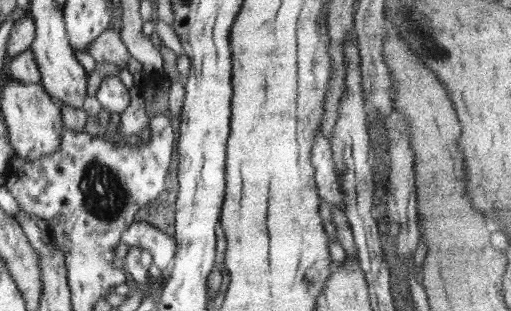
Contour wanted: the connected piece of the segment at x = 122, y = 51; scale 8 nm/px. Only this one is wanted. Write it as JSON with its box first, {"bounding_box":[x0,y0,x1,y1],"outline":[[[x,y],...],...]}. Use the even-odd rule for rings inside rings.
{"bounding_box":[89,28,130,69],"outline":[[[110,28],[105,30],[104,34],[95,38],[95,42],[91,42],[89,53],[96,62],[110,62],[117,64],[122,69],[127,68],[127,61],[130,54],[127,46],[121,41],[120,34],[113,32]]]}

